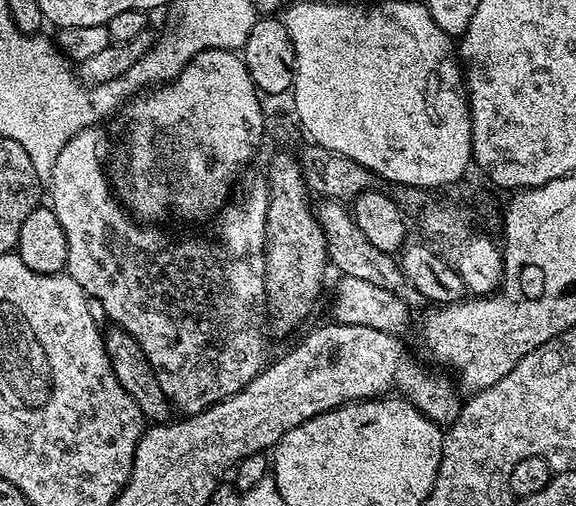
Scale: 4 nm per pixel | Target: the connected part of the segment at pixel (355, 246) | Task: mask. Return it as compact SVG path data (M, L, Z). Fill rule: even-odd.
M324 200L321 205L321 208L319 205L315 209L316 219L320 221L324 231L331 267L336 267L337 273L341 277L360 278L370 282L371 285L382 286L391 294L397 295L412 310L416 310L419 304L425 303L424 296L418 294L418 290L414 290L414 286L410 286L410 278L406 278L406 274L402 274L397 257L393 253L378 250L378 246L371 244L370 238L366 238L366 234L362 234L362 230L358 230L356 217L343 203Z

